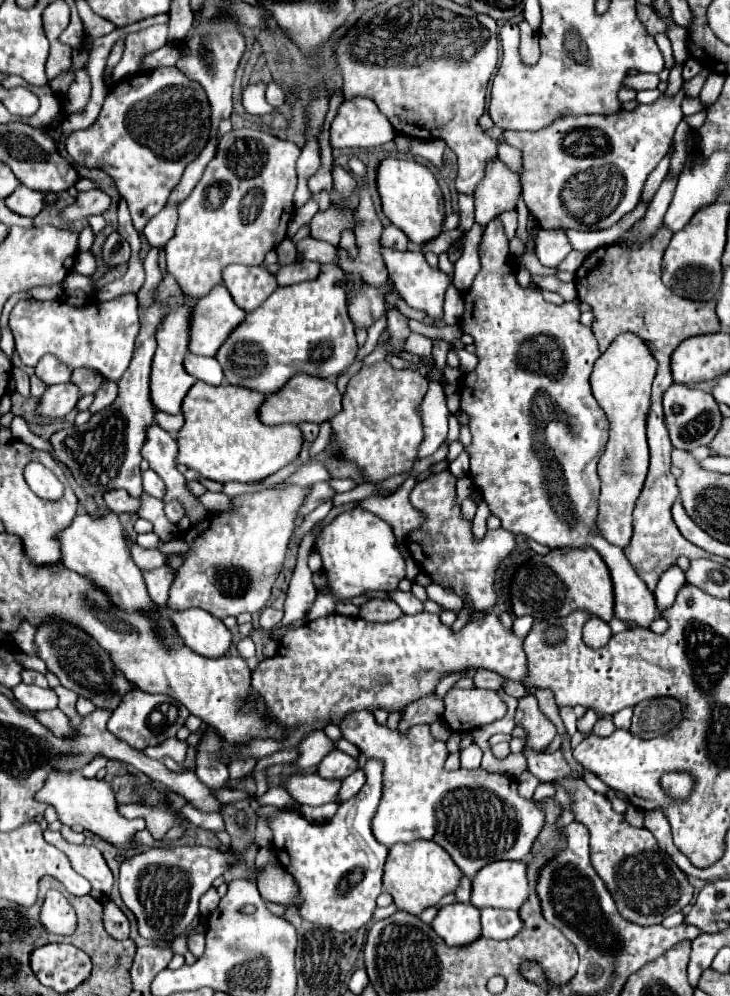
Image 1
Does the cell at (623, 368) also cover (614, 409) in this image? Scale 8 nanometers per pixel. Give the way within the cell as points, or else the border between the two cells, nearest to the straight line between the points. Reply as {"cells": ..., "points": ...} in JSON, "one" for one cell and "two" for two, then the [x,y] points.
{"cells":"one","points":[[617,389]]}

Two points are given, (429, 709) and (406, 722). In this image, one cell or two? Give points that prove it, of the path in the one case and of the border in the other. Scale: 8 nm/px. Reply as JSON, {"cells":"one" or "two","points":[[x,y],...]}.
{"cells":"one","points":[[419,717]]}

